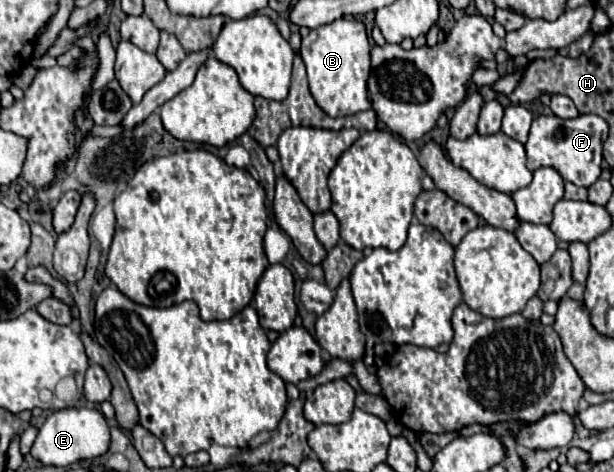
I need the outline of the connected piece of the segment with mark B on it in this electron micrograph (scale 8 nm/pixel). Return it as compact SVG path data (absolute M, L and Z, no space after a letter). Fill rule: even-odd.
M340 17L328 25L312 29L302 39L300 55L308 71L308 83L316 105L330 117L348 117L370 109L366 81L370 75L370 43L366 27L356 17Z

